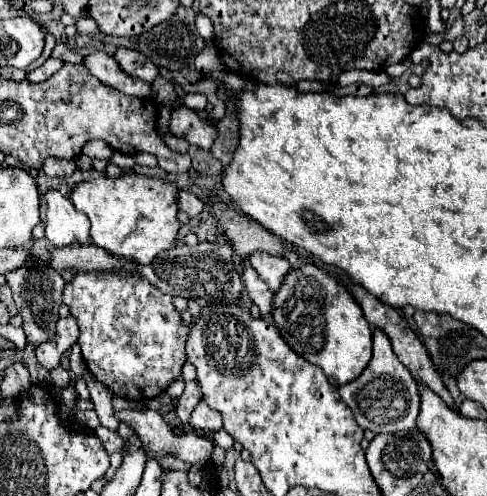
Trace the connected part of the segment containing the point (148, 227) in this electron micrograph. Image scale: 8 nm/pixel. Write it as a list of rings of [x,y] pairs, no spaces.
[[[122,173],[120,177],[110,179],[110,177],[102,175],[98,179],[82,181],[82,183],[74,185],[74,189],[70,191],[70,201],[74,203],[74,207],[78,211],[88,215],[88,219],[92,223],[90,237],[98,247],[108,249],[114,255],[134,259],[142,265],[150,263],[158,253],[170,249],[174,245],[174,239],[178,235],[178,229],[180,229],[180,221],[178,221],[178,187],[172,181],[162,179],[162,177]]]

